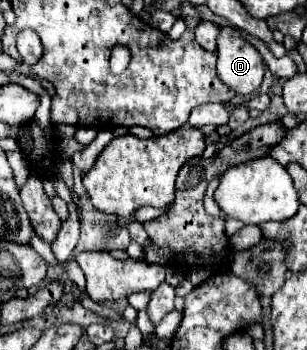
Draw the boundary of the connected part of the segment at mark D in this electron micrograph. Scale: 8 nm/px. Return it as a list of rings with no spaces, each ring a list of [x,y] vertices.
[[[230,26],[220,28],[218,38],[218,76],[238,94],[254,94],[264,78],[266,66],[260,52],[244,42]]]

